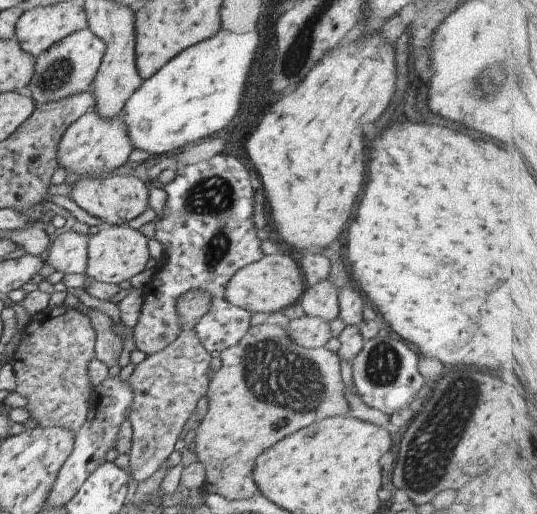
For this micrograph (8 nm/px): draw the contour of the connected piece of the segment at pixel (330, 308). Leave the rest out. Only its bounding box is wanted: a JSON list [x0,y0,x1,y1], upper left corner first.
[299,277,339,322]

